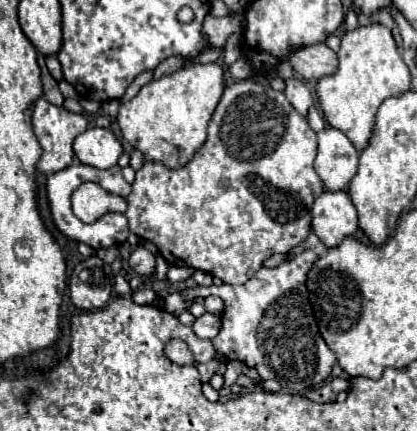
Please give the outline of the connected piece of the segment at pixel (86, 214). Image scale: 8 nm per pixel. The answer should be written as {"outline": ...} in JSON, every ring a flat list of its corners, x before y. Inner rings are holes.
{"outline":[[91,182,81,186,81,190,73,194,73,212,83,222,95,222,97,218,101,218,101,214,107,214,109,210,125,212,127,200,123,196,105,194,101,186]]}

